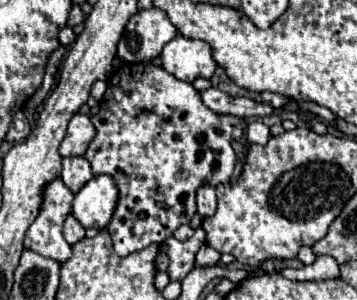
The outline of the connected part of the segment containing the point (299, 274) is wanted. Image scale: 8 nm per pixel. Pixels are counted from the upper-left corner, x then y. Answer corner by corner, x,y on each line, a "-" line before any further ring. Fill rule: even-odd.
318,256
314,264
302,266
302,268
282,268
278,270
280,276
290,278
290,280
328,280
328,278
338,278
338,262
332,256

